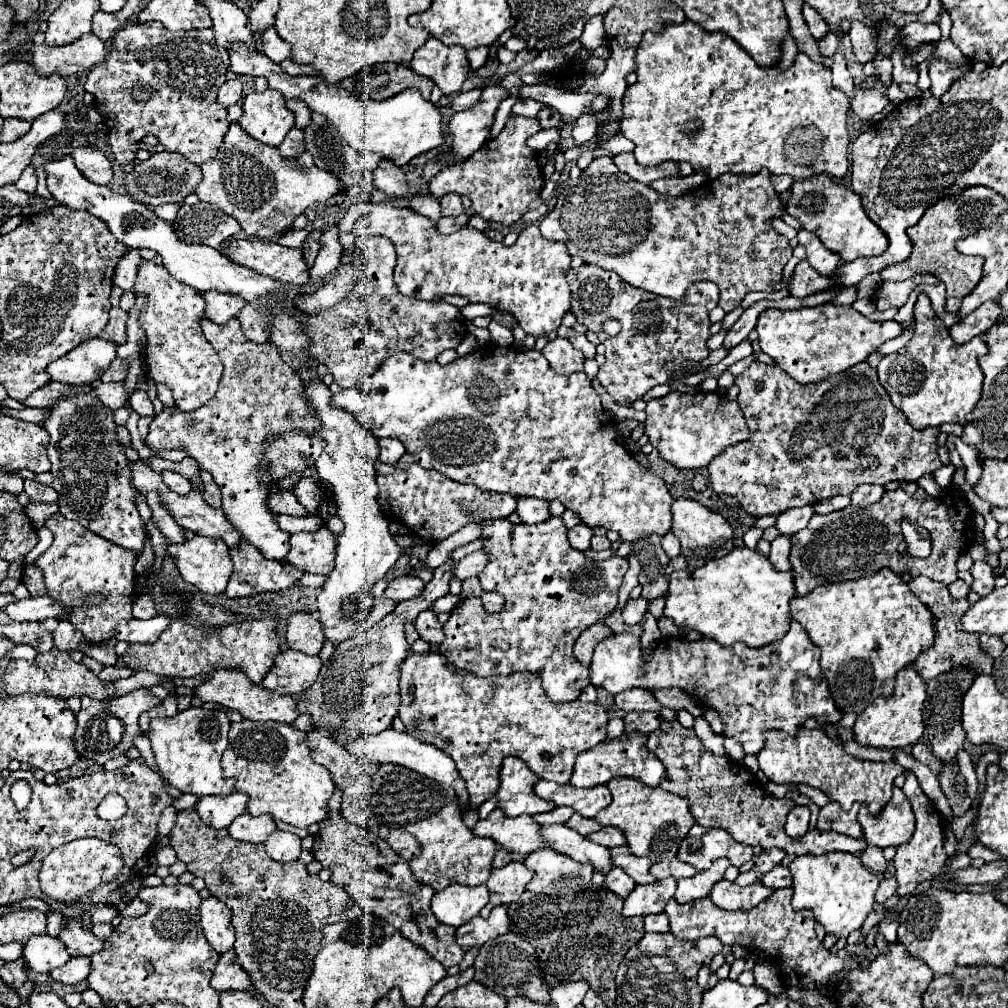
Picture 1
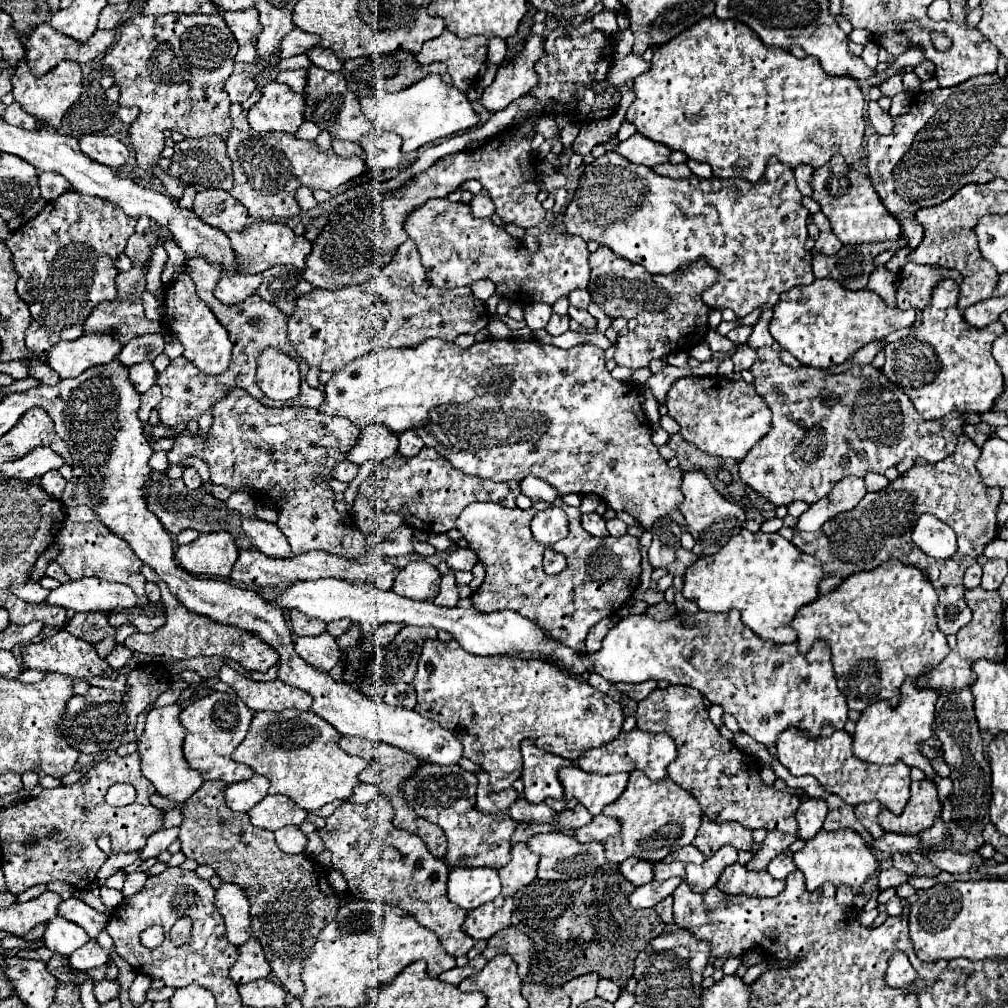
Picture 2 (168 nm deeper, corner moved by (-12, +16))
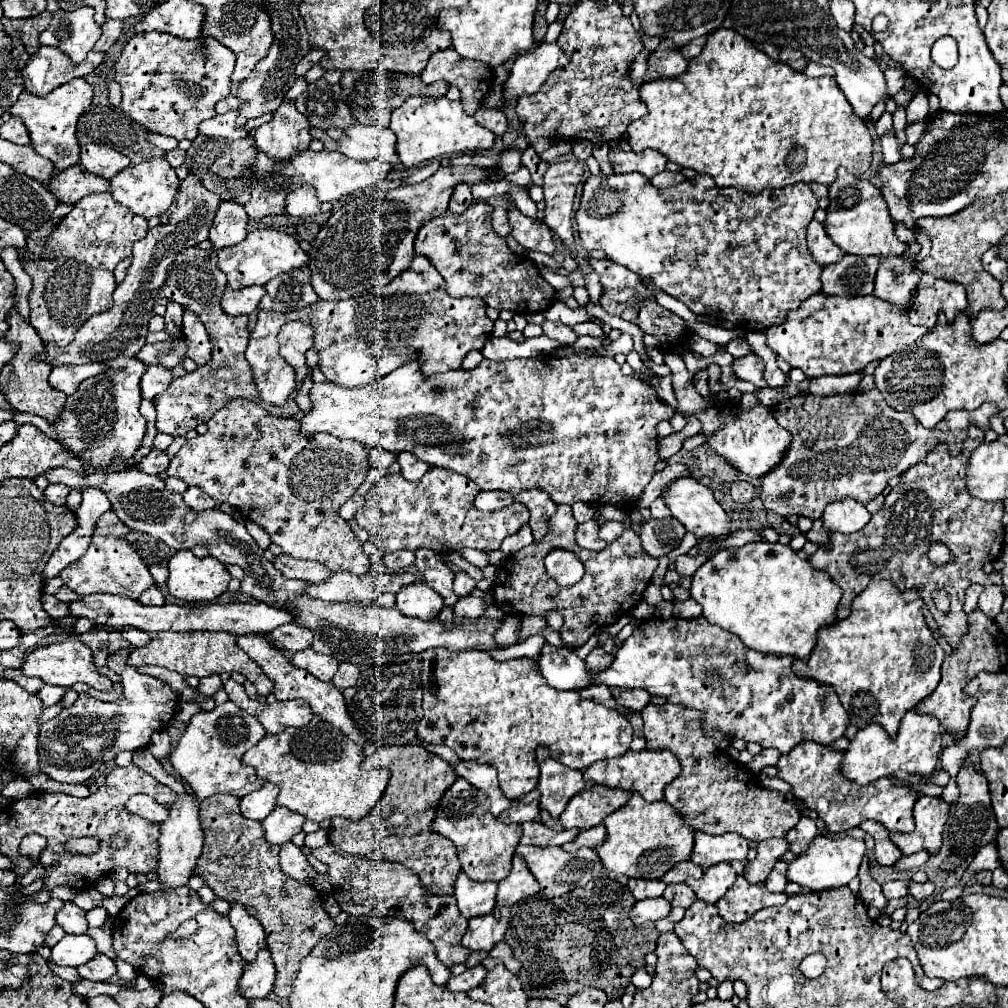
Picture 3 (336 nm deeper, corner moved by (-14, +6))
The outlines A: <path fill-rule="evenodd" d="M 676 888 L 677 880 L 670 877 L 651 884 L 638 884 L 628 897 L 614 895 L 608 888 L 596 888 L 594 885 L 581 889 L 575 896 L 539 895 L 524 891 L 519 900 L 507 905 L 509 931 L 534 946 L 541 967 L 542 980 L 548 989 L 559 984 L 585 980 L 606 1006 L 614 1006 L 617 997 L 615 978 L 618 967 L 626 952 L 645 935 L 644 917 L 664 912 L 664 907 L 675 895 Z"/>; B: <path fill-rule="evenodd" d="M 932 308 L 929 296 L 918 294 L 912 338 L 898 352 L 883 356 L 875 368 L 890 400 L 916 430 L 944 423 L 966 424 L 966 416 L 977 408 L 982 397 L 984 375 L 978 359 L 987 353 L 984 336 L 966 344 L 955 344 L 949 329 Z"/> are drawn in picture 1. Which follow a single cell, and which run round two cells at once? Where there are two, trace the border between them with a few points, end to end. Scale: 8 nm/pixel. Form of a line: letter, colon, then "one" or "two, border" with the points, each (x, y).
A: two, border (625, 897), (621, 913), (627, 918), (633, 916), (643, 917)
B: one

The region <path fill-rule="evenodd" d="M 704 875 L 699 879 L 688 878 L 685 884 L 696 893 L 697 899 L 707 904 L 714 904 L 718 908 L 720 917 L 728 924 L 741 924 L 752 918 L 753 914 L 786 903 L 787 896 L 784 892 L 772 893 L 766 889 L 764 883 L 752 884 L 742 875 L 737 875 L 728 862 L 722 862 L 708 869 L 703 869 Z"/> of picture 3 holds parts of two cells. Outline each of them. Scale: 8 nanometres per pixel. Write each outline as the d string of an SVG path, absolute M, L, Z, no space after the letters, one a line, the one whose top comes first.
M722 862L708 869L699 879L688 878L685 884L696 893L697 899L707 904L716 904L736 882L737 874L728 862Z
M737 875L736 882L720 897L715 906L720 917L728 924L741 924L752 918L753 914L786 903L784 892L772 893L764 883L752 884L742 875Z

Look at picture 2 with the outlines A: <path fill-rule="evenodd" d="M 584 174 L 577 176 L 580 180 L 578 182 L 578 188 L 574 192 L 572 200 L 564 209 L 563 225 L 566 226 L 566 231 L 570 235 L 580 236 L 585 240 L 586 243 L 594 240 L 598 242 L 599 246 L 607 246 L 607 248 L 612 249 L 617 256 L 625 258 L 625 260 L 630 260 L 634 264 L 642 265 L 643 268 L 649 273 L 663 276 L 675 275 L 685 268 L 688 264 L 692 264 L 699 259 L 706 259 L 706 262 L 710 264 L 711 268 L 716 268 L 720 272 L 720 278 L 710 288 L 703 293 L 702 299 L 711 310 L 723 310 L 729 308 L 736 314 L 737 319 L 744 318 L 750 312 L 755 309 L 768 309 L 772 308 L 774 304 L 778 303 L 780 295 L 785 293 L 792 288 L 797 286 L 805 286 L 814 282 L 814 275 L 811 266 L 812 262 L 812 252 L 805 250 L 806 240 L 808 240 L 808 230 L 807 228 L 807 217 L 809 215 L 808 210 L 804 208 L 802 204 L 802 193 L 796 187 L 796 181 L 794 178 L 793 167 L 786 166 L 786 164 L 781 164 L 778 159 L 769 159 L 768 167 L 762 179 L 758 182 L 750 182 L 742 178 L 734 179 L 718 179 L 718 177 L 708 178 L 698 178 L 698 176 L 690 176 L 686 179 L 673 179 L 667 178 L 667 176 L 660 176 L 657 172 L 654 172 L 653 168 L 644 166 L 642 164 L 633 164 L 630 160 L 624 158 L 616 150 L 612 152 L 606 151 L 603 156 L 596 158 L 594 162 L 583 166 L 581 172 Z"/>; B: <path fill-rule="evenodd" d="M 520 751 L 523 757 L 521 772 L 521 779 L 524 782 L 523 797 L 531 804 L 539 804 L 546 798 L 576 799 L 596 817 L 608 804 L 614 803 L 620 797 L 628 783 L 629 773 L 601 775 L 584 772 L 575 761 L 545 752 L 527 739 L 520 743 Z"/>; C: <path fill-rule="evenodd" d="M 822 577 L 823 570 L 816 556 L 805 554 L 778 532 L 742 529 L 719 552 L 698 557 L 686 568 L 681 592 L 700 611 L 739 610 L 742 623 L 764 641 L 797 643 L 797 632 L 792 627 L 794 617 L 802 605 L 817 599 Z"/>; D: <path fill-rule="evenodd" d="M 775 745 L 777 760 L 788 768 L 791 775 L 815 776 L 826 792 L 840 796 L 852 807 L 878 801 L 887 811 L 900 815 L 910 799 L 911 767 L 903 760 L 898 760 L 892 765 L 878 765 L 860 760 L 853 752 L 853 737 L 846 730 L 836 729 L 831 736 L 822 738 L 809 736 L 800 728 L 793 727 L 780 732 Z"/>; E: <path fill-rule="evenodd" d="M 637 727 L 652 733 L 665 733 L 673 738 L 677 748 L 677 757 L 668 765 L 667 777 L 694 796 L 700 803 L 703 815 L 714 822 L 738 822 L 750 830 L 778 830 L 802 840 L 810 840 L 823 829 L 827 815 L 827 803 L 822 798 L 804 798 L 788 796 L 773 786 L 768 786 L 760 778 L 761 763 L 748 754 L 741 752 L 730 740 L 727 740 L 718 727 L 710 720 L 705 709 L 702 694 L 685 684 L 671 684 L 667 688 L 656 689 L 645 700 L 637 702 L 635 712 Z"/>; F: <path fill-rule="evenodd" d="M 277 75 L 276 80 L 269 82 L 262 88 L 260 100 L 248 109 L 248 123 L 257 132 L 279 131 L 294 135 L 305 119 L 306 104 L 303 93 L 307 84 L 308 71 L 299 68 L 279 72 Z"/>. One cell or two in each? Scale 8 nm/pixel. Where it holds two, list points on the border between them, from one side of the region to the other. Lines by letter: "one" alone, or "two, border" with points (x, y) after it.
A: one
B: two, border (575, 764), (564, 766), (557, 773), (557, 778), (563, 787), (563, 795), (565, 797)
C: one
D: one
E: two, border (801, 799), (795, 810), (795, 820), (798, 825), (797, 837)
F: two, border (275, 80), (285, 83), (292, 90), (302, 95)

